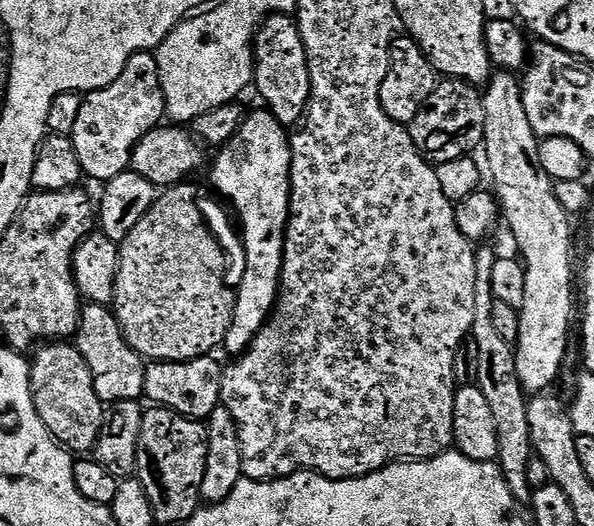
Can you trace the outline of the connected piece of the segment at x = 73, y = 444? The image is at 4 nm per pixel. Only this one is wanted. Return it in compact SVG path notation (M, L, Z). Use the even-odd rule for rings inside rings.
M49 342L31 356L29 378L33 382L33 401L37 413L57 443L73 454L89 454L105 429L106 405L95 392L95 382L83 354L69 342Z

